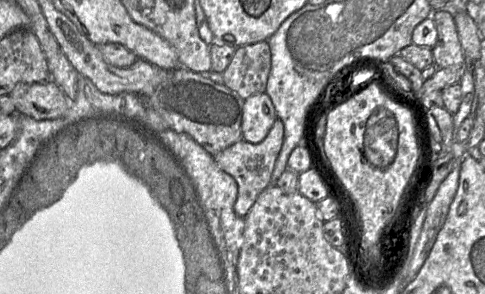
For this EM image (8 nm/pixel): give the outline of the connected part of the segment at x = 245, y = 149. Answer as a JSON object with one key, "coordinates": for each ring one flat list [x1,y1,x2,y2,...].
{"coordinates":[[276,119,266,138,252,144,240,140,214,156,217,165,236,181,238,194,234,204,234,211,239,217,245,217,260,193,271,184,271,176,276,160,284,141,284,125]]}

